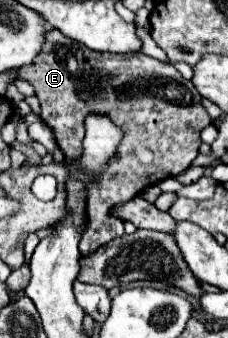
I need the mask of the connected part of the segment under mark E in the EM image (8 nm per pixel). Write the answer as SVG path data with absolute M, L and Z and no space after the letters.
M54 28L46 32L46 44L38 60L34 60L32 66L18 68L16 78L34 86L42 106L42 120L54 128L58 146L68 160L82 154L86 114L108 114L124 128L124 140L118 146L114 160L110 160L108 170L100 176L100 184L90 186L86 210L88 224L80 244L82 254L92 254L124 234L122 220L110 222L108 210L114 206L114 200L130 200L152 184L186 170L198 156L202 144L200 130L212 122L194 84L182 78L182 74L168 62L160 62L144 52L94 52Z

